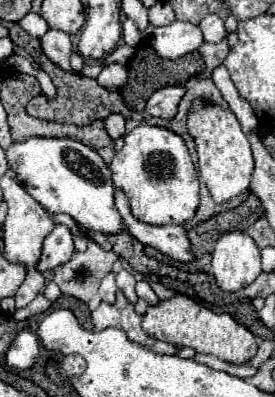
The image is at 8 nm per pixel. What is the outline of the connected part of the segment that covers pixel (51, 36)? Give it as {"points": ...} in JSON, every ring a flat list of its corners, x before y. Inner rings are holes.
{"points":[[49,30,41,36,41,50,43,54,57,64,61,70,65,72,73,72,71,64,69,64,69,56,71,56,71,44,69,42,55,42,55,34,63,34,61,30]]}

